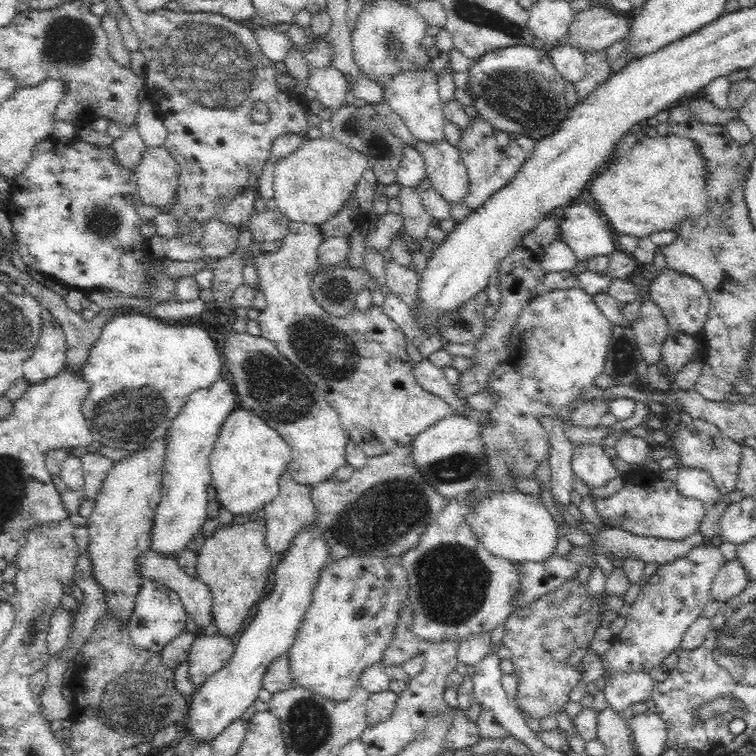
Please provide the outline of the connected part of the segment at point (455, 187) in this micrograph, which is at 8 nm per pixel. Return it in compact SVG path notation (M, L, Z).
M412 138L410 147L422 155L431 187L448 203L461 204L468 192L468 175L457 147L446 140L422 142L417 138Z

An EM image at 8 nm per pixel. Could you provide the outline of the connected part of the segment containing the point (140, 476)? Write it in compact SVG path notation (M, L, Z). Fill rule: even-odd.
M162 436L150 446L116 461L105 476L93 511L87 518L88 540L84 543L93 564L93 573L102 585L107 608L117 618L128 620L134 608L134 598L141 583L134 562L150 546L150 530L162 491L166 447L167 436Z

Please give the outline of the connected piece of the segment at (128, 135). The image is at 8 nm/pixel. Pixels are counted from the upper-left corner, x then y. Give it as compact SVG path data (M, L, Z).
M137 122L126 125L126 128L124 134L119 139L114 139L111 146L116 152L118 164L129 168L130 171L136 171L147 146L140 136Z

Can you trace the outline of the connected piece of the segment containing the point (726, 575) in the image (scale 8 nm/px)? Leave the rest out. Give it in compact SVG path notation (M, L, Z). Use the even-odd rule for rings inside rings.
M738 559L726 561L712 581L711 598L720 602L730 600L740 594L749 581Z

